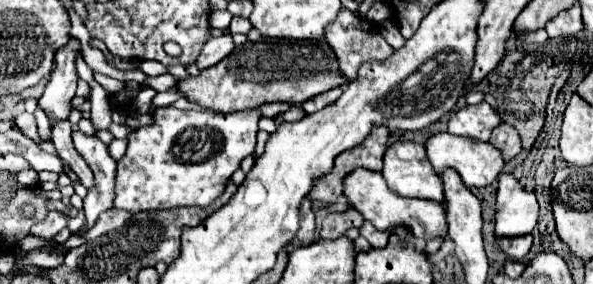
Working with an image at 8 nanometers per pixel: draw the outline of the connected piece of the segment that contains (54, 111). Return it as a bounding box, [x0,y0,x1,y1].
[37,38,81,128]

